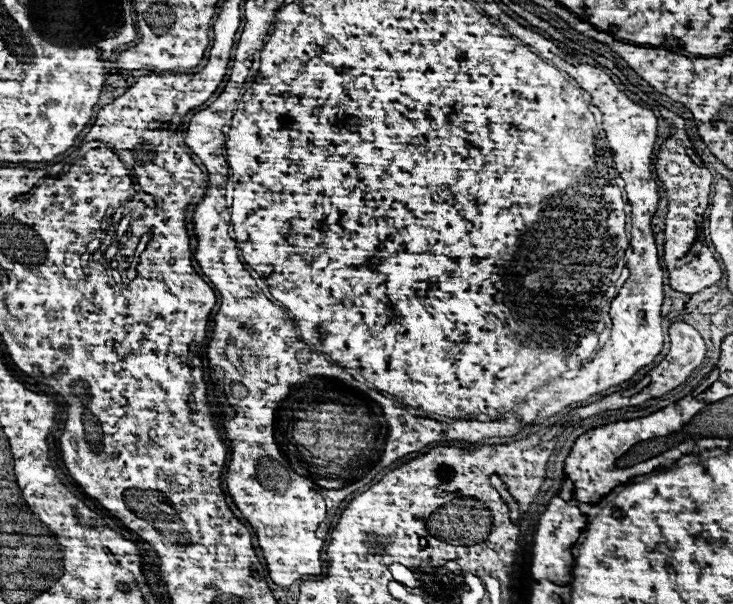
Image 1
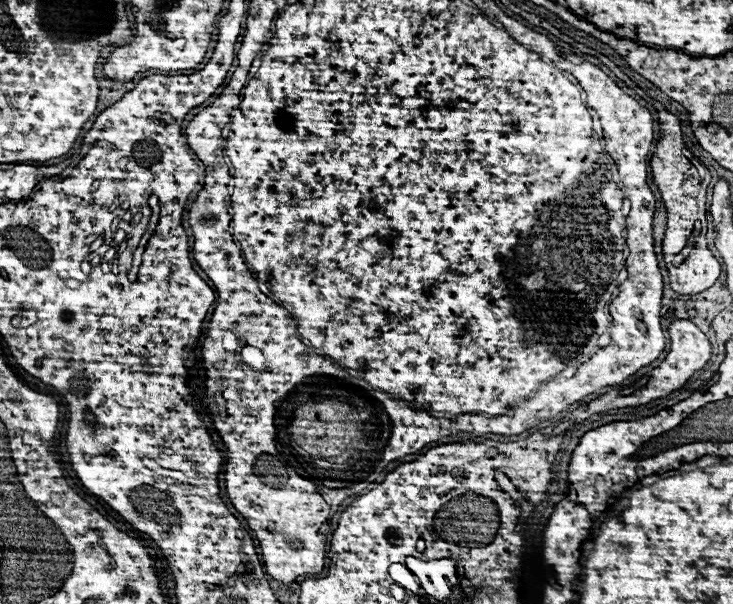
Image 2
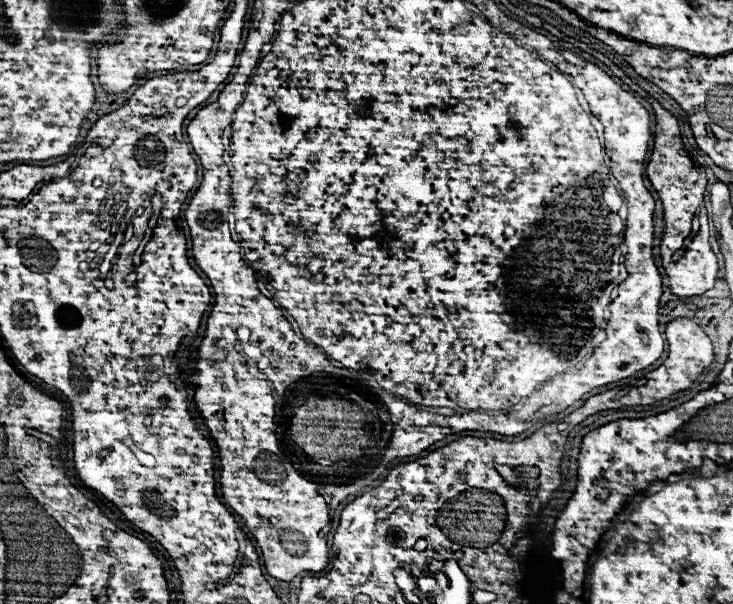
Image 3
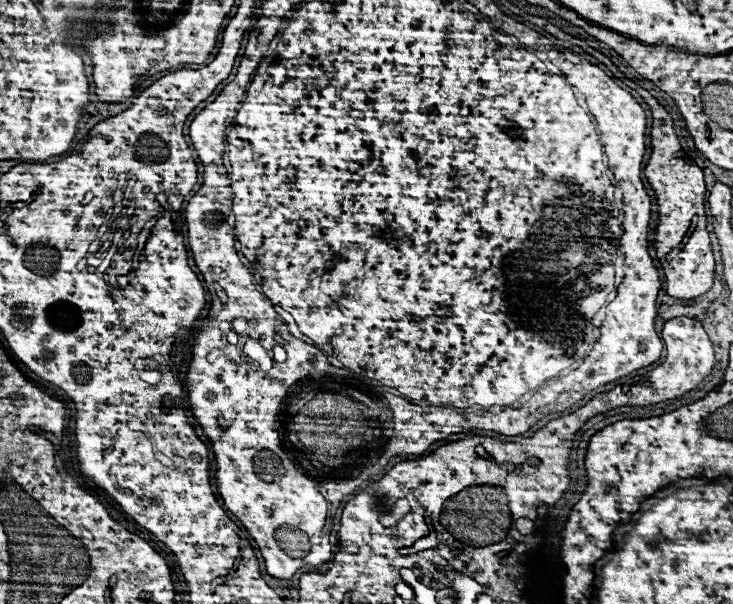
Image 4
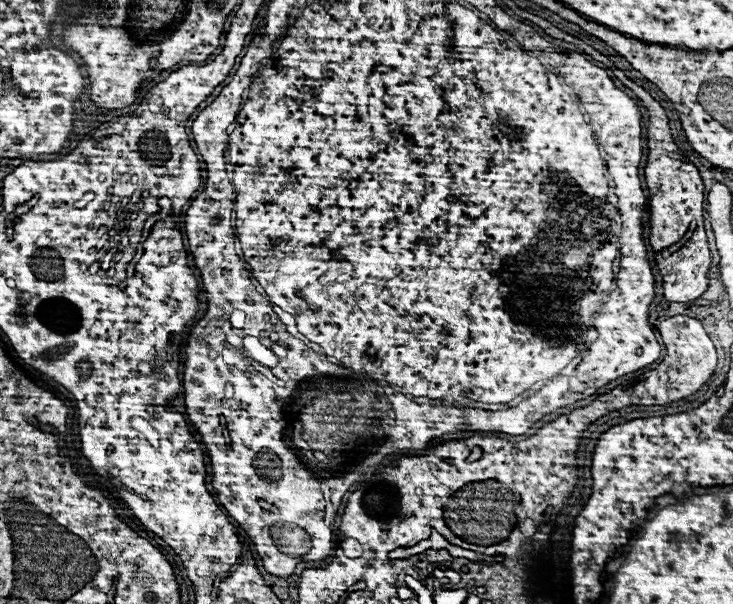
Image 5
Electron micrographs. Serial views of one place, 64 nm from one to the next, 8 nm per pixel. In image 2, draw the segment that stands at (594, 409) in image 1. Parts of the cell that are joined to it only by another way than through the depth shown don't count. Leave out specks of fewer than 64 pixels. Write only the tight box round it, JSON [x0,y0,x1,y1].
[574,320,712,422]

